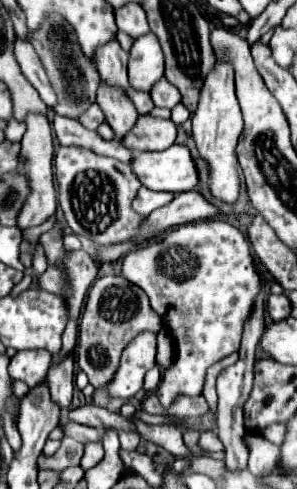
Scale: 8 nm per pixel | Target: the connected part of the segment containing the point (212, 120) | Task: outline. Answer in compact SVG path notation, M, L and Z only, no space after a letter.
M215 57L213 73L209 73L209 77L205 77L203 81L199 105L191 121L193 121L193 139L197 143L197 149L211 167L211 181L209 181L211 193L225 203L235 203L239 197L239 175L237 175L239 163L237 163L235 145L243 131L243 119L235 97L233 67L229 65L229 61L219 61L219 57Z

